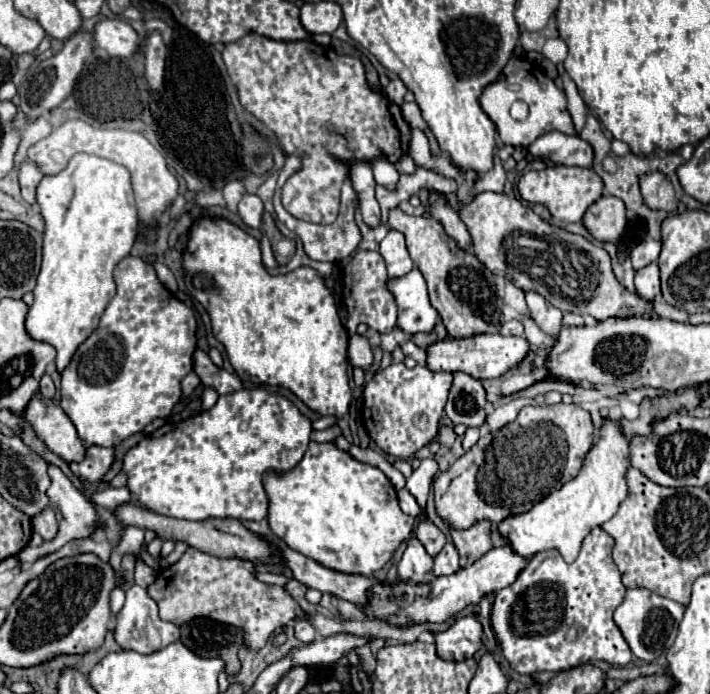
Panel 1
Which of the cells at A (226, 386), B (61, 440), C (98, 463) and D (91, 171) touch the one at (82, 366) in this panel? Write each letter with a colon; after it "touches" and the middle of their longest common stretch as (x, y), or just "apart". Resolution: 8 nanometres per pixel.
A: touches (192, 359)
B: touches (72, 424)
C: touches (100, 446)
D: touches (101, 314)

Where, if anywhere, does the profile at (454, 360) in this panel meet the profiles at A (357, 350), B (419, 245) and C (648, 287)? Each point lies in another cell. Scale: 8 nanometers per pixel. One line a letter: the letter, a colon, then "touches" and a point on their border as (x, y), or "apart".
A: apart
B: touches (473, 335)
C: apart

